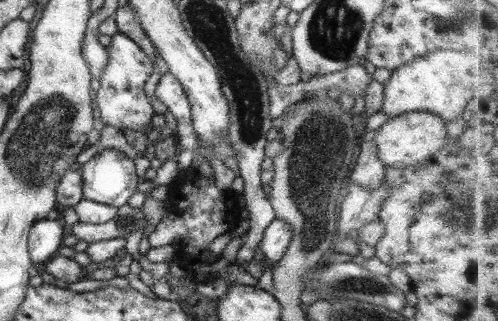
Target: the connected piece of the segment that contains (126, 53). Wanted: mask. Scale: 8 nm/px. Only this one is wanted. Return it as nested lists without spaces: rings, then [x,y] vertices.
[[[119,32],[112,36],[110,45],[108,46],[108,53],[109,62],[101,74],[101,88],[94,94],[96,115],[99,120],[103,121],[105,126],[108,125],[121,131],[142,131],[145,125],[152,122],[153,115],[156,113],[153,110],[153,106],[149,103],[149,98],[147,98],[144,90],[145,82],[147,82],[147,79],[155,70],[154,62],[138,44],[135,44],[126,34]]]

